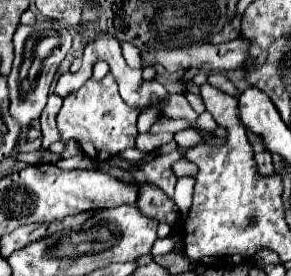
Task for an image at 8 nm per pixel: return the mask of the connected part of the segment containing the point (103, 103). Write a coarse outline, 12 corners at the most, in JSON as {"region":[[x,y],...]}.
{"region":[[113,75],[65,97],[61,141],[107,161],[135,149],[137,107]]}

